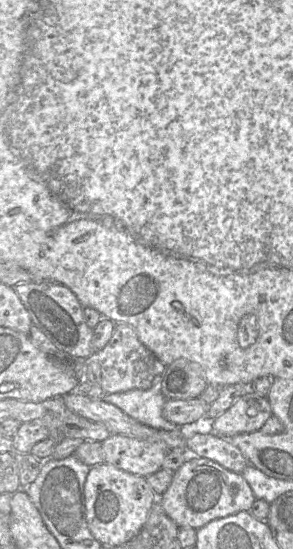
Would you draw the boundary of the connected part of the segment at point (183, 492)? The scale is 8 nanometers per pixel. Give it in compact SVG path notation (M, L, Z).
M192 455L175 471L167 490L158 496L163 510L178 527L194 529L218 518L249 511L255 500L251 487L241 473L230 471L208 458Z

